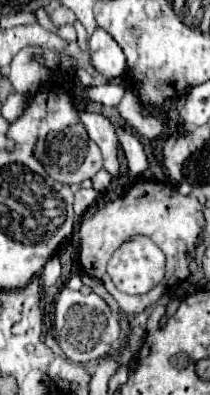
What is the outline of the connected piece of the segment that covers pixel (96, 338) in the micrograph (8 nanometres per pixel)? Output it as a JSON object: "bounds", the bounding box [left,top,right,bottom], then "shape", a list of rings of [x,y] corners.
{"bounds":[54,286,120,362],"shape":[[[64,286],[56,298],[54,308],[58,308],[56,316],[56,334],[58,334],[58,344],[64,350],[64,354],[74,360],[74,362],[90,362],[96,358],[102,358],[110,352],[112,344],[120,338],[120,322],[108,308],[108,304],[94,292],[82,294],[76,290],[70,290]]]}

